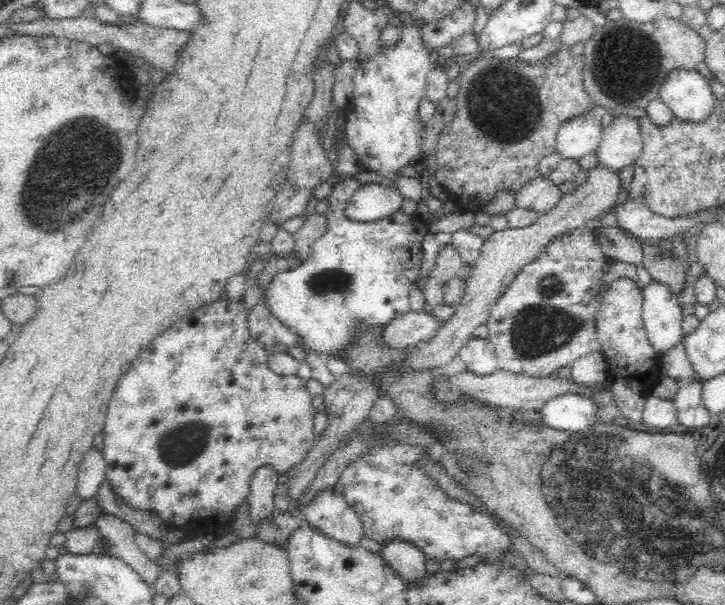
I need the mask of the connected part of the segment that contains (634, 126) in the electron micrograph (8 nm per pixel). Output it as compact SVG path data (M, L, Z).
M620 112L603 130L601 142L595 150L596 164L619 172L632 165L642 149L643 139L638 123L634 117Z

